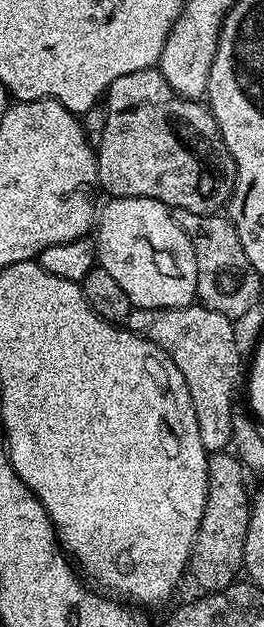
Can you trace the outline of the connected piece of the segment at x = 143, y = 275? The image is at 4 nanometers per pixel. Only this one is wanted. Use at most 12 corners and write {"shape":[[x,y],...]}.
{"shape":[[116,196],[96,260],[136,308],[195,303],[196,254],[166,205]]}

